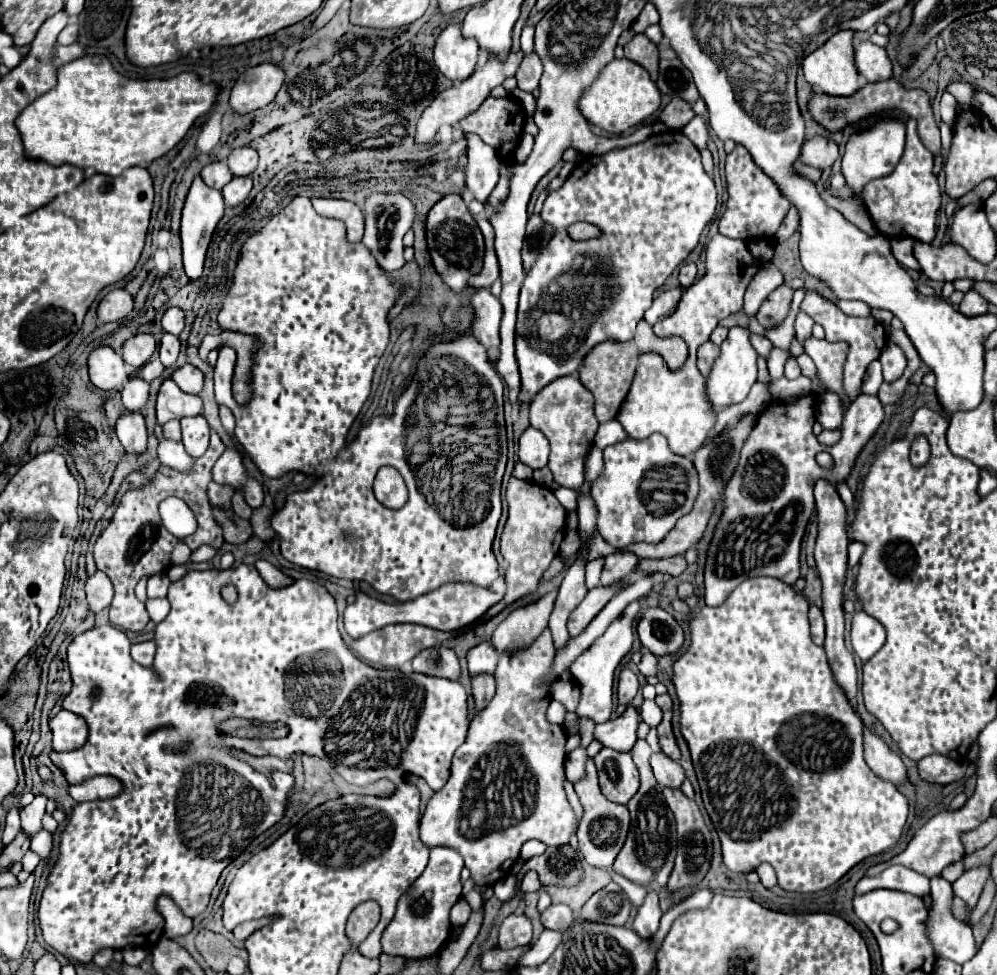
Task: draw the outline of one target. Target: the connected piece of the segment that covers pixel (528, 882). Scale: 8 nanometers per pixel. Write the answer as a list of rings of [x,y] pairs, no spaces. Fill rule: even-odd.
[[[529,870],[525,872],[523,880],[521,880],[521,890],[527,894],[527,892],[537,892],[541,888],[541,882],[539,882],[539,876],[535,870]]]

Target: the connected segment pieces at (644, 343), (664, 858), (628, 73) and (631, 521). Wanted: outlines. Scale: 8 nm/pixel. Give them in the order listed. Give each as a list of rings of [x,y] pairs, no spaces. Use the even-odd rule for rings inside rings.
[[[641,320],[637,324],[635,336],[629,342],[625,342],[625,344],[603,342],[603,344],[597,344],[587,354],[583,366],[579,368],[579,378],[585,384],[585,388],[591,390],[591,394],[595,396],[595,416],[599,418],[599,422],[609,422],[617,416],[619,406],[623,404],[623,400],[625,400],[625,396],[631,388],[633,376],[635,376],[635,370],[637,370],[637,358],[643,352],[659,352],[663,358],[671,358],[671,368],[677,368],[687,358],[687,344],[677,336],[671,336],[671,338],[655,336],[653,328],[645,320]]]
[[[637,740],[637,744],[633,746],[633,762],[641,774],[641,788],[627,802],[627,808],[631,812],[631,828],[613,864],[613,870],[639,886],[649,886],[649,884],[665,886],[673,868],[673,860],[675,860],[677,830],[675,830],[675,816],[663,800],[661,786],[657,784],[649,766],[649,758],[651,758],[651,748],[647,740]]]
[[[627,58],[613,60],[611,64],[607,64],[605,70],[595,80],[595,84],[579,100],[581,114],[591,124],[601,126],[603,130],[613,134],[621,134],[627,132],[629,128],[635,128],[645,118],[655,114],[659,106],[661,106],[661,92],[655,86],[655,82],[649,78],[649,72]]]
[[[653,434],[645,440],[627,438],[603,450],[605,470],[591,486],[591,496],[599,510],[599,534],[615,548],[625,548],[635,542],[661,542],[665,534],[677,524],[677,520],[693,510],[697,500],[697,470],[687,456],[671,452],[667,438]]]

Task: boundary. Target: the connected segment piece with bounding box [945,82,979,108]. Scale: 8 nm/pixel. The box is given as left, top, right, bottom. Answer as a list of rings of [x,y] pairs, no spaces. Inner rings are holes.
[[[951,82],[951,84],[945,86],[945,91],[951,92],[951,94],[957,98],[959,104],[971,104],[971,106],[979,108],[979,104],[971,100],[971,90],[973,90],[973,88],[971,88],[967,82]]]

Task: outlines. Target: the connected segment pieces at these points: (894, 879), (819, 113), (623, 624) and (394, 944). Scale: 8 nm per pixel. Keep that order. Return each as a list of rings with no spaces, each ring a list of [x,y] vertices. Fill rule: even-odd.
[[[889,866],[887,872],[881,872],[879,876],[861,878],[855,886],[855,894],[865,894],[875,888],[889,888],[889,890],[901,890],[901,892],[925,896],[929,894],[929,880],[927,876],[911,872],[909,868]]]
[[[895,78],[885,80],[885,82],[867,84],[859,92],[855,92],[853,96],[829,96],[829,94],[813,92],[813,96],[807,102],[807,110],[815,122],[819,122],[823,128],[827,128],[831,132],[843,132],[851,124],[857,125],[862,120],[869,119],[870,116],[879,116],[884,112],[893,110],[901,112],[907,118],[917,120],[917,132],[919,132],[919,138],[925,144],[925,148],[935,156],[941,152],[939,126],[937,126],[935,116],[933,116],[933,106],[931,106],[929,94],[925,90],[919,90],[919,88],[905,88]]]
[[[631,602],[623,614],[611,622],[611,626],[605,630],[605,634],[601,638],[597,638],[573,664],[571,664],[571,672],[575,682],[581,686],[581,702],[577,706],[577,714],[579,716],[587,716],[593,718],[595,722],[607,722],[611,718],[613,712],[613,678],[615,678],[615,668],[619,666],[619,662],[631,652],[633,646],[633,630],[635,630],[635,622],[639,620],[641,614],[641,604],[639,602]]]
[[[431,848],[429,864],[423,874],[411,884],[411,888],[399,898],[391,924],[383,930],[383,954],[389,956],[429,956],[435,954],[451,934],[449,910],[461,896],[459,874],[463,870],[463,858],[453,848]]]

